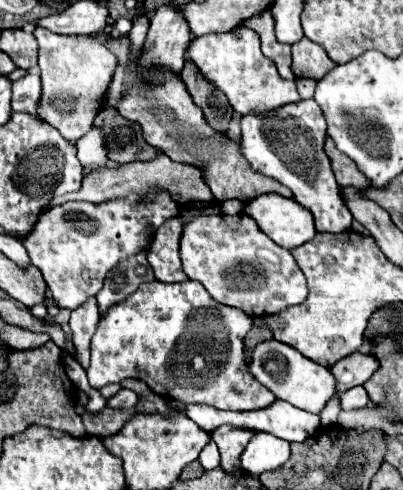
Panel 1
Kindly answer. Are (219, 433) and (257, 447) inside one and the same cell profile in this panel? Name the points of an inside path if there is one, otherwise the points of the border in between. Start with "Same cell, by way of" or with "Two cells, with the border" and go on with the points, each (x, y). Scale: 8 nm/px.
Two cells, with the border (243, 472), (240, 464), (240, 456), (242, 455), (242, 452), (244, 451), (246, 444), (250, 441), (252, 434)

